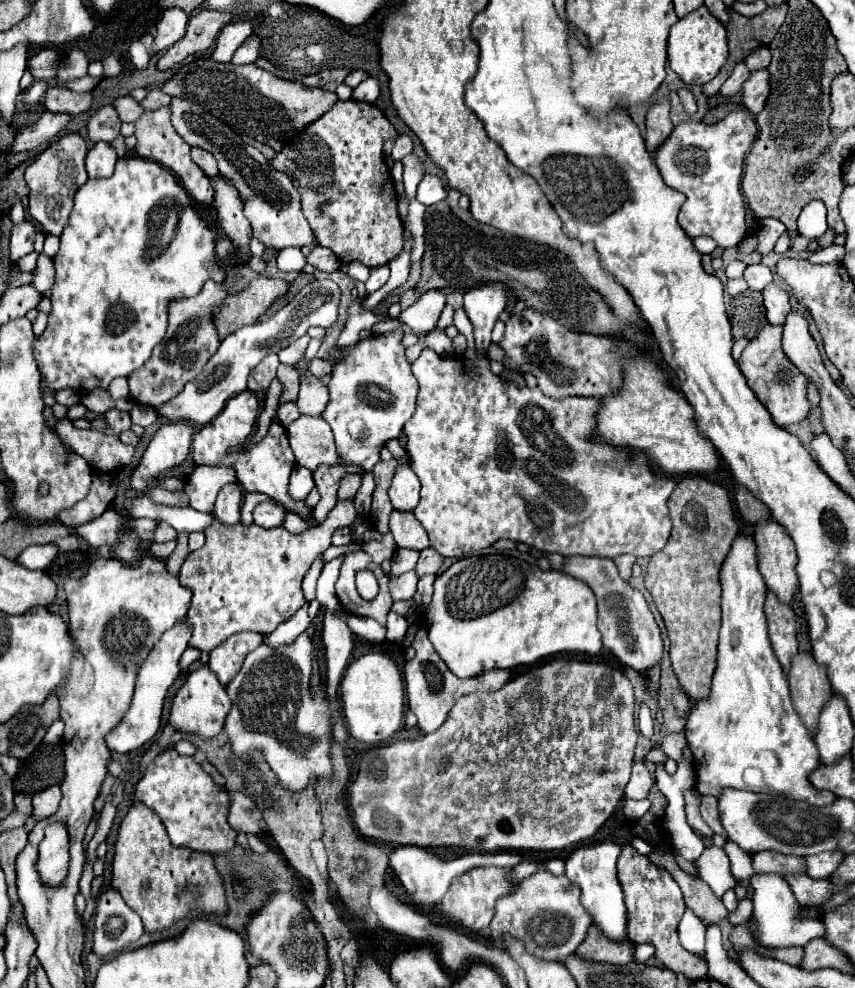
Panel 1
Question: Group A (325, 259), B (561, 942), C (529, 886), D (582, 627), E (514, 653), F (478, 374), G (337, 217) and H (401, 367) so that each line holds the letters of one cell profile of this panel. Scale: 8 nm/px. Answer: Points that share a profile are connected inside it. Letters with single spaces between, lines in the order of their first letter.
A
B C
D E
F
G
H

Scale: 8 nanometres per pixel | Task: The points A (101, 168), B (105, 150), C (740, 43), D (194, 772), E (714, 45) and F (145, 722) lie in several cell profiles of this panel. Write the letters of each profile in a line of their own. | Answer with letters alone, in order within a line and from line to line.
A B
C
D
E
F

